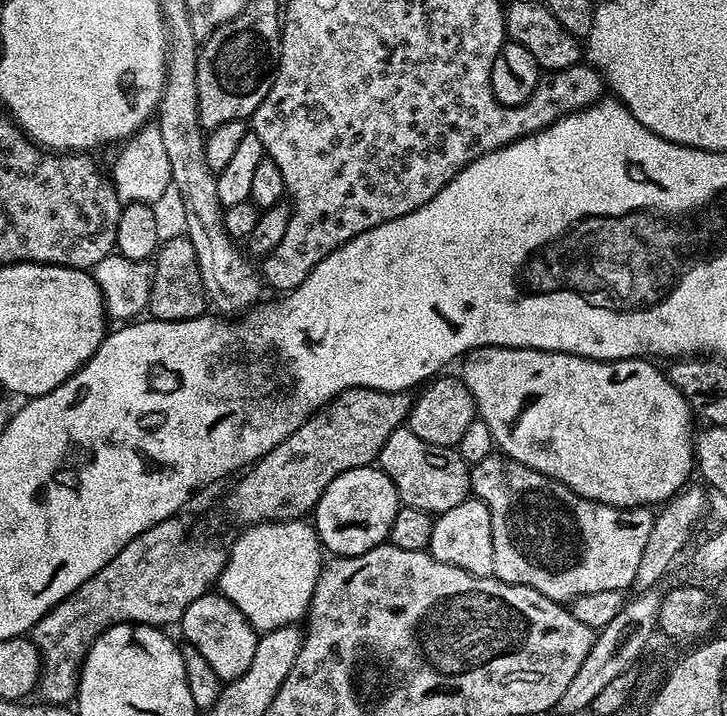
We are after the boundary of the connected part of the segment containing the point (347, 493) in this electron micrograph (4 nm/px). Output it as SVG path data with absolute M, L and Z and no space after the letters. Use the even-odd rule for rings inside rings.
M378 466L346 470L346 474L338 474L338 478L334 478L330 482L330 486L326 486L322 498L315 506L314 517L316 516L316 520L314 519L314 527L316 536L320 539L323 551L325 553L332 552L328 554L333 557L366 554L366 550L377 548L378 545L389 539L396 511L401 506L396 487Z

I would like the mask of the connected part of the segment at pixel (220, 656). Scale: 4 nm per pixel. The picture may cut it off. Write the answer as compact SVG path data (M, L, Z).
M209 594L190 602L178 628L179 631L184 631L184 636L188 639L187 647L198 650L198 654L206 658L210 670L214 670L219 680L227 682L246 674L246 666L250 666L254 658L258 633L251 622L224 596Z

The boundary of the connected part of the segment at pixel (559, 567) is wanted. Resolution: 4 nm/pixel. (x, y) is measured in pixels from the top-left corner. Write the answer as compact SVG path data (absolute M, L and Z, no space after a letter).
M493 454L471 465L471 495L481 500L490 512L490 534L494 544L492 576L507 584L521 584L538 590L551 600L571 602L582 594L598 594L598 590L628 590L638 574L642 549L650 538L654 515L648 506L615 508L599 504L571 492L565 484L551 480L541 472L530 470L509 456Z

